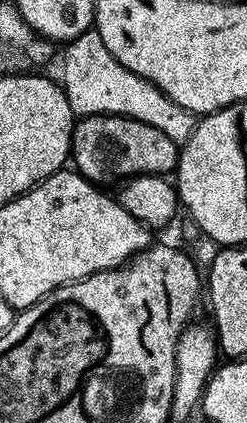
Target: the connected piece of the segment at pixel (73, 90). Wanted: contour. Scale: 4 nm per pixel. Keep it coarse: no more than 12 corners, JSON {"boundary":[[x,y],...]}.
{"boundary":[[97,29],[67,43],[75,115],[125,116],[185,144],[195,113],[124,67]]}

